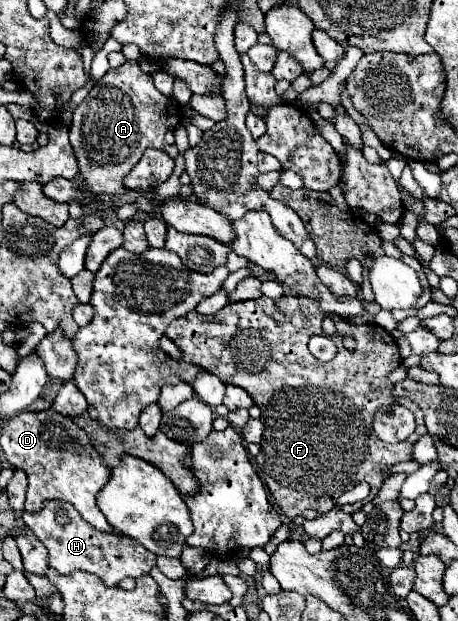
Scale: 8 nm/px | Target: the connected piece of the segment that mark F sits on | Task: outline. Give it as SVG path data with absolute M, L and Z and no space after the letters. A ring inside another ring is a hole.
M260 296L256 300L228 304L224 318L216 322L192 310L170 322L164 332L180 348L186 362L202 366L224 384L244 388L262 410L264 434L256 464L266 488L288 520L296 516L314 520L326 514L326 510L338 506L336 500L342 492L366 480L372 488L370 498L342 508L342 512L360 510L378 494L384 470L396 462L412 460L414 442L426 434L422 410L412 400L398 400L390 394L388 372L402 362L398 344L390 332L378 324L354 326L338 318L334 334L338 346L346 334L354 336L358 346L354 352L340 348L330 362L320 362L310 354L308 340L314 334L322 334L322 318L324 314L314 300L296 296L272 300ZM396 400L414 412L418 426L408 440L384 444L372 430L372 418L378 408Z

